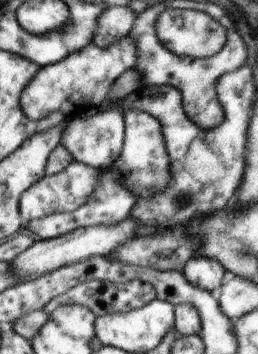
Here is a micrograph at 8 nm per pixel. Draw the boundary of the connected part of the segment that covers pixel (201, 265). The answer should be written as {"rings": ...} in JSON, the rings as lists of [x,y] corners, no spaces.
{"rings":[[[197,254],[185,261],[181,273],[189,284],[212,293],[216,293],[228,277],[219,262]]]}

